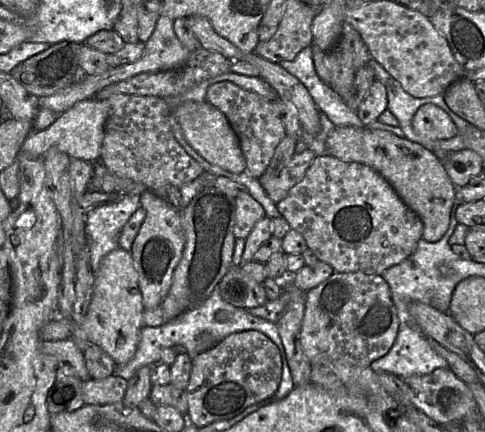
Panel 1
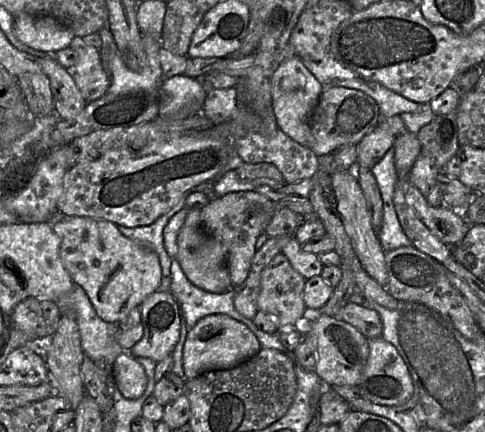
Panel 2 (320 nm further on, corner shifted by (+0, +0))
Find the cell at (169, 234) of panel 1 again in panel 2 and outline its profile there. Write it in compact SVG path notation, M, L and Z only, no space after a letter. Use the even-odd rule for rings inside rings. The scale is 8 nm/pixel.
M160 289L140 307L143 336L129 353L158 363L173 352L179 341L181 310L173 294Z

